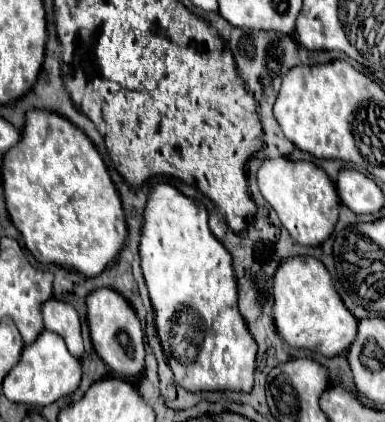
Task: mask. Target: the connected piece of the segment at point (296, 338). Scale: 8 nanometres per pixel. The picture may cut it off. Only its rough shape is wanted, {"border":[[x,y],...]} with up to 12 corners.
{"border":[[324,264],[274,274],[274,322],[292,348],[348,350],[358,320]]}

